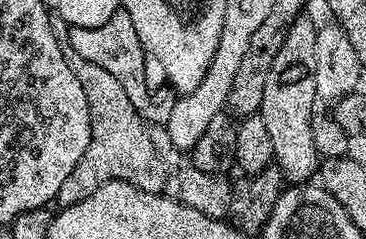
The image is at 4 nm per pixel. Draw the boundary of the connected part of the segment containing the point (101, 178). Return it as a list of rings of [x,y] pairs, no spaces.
[[[71,57],[69,69],[73,69],[77,81],[81,81],[81,89],[85,89],[85,97],[89,101],[91,140],[81,161],[77,161],[77,169],[65,177],[65,185],[61,185],[59,190],[58,206],[65,208],[77,201],[85,201],[89,193],[114,179],[143,191],[162,192],[181,163],[181,152],[175,148],[173,141],[169,141],[166,126],[150,123],[141,117],[141,113],[133,109],[133,101],[129,101],[125,89],[121,89],[121,81],[117,81],[113,73],[101,69],[101,65]]]

